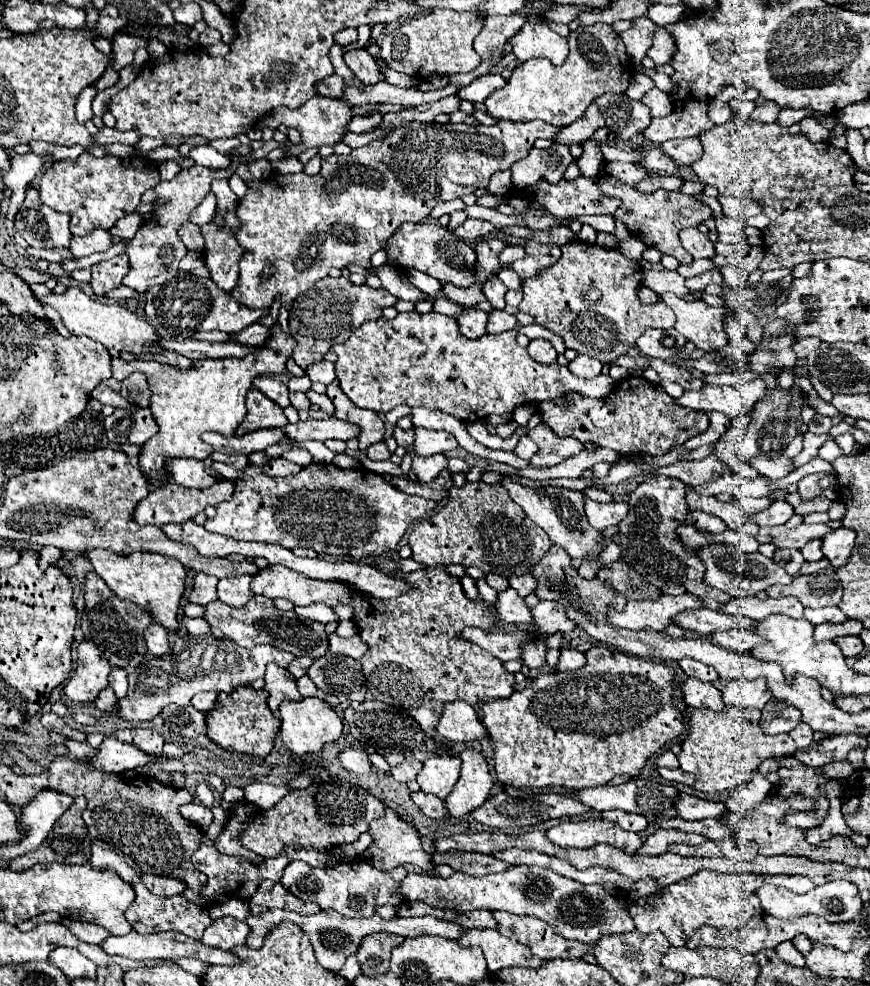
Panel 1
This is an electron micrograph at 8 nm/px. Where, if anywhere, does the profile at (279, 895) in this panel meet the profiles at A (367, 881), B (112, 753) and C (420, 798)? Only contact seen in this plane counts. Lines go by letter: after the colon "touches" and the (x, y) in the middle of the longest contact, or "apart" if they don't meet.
A: touches (299, 898)
B: apart
C: apart

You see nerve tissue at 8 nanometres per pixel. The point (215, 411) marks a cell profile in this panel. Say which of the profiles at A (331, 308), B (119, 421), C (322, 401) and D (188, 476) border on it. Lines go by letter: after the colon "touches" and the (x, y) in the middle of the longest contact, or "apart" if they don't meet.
A: touches (295, 342)
B: touches (155, 422)
C: apart
D: touches (179, 457)

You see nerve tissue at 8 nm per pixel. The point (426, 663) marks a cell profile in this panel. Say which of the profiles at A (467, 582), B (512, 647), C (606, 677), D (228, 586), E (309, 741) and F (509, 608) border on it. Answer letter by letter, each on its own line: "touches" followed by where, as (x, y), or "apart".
A: touches (465, 594)
B: touches (478, 644)
C: touches (497, 698)
D: touches (250, 586)
E: apart
F: touches (493, 613)

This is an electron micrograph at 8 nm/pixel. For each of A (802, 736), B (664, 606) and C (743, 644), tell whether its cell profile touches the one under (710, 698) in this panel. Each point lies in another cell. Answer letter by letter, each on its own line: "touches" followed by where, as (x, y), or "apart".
A: apart
B: apart
C: apart

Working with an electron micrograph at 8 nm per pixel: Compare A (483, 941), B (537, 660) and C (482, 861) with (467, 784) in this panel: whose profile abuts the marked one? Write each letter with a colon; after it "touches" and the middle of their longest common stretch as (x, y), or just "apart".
A: apart
B: apart
C: apart

